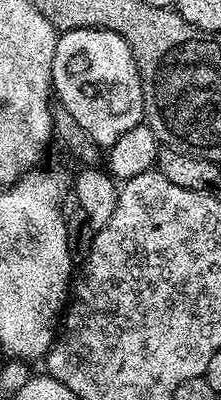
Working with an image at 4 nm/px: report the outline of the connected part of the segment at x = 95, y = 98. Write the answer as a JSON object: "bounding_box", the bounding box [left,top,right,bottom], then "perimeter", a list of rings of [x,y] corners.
{"bounding_box":[52,28,144,146],"perimeter":[[[73,28],[59,35],[54,55],[52,92],[60,107],[68,110],[68,114],[72,114],[72,118],[76,118],[79,126],[100,146],[111,146],[144,120],[142,83],[132,50],[120,34],[105,32],[103,28]]]}

